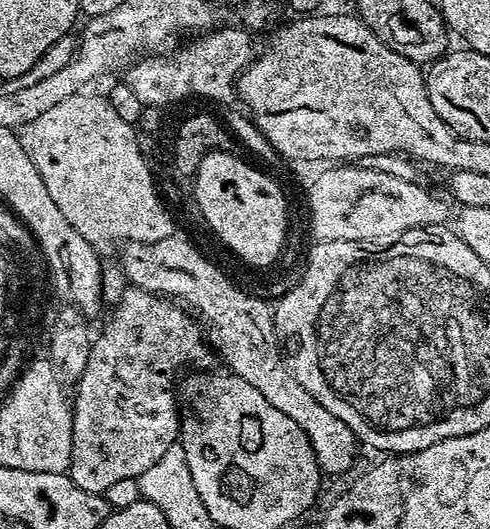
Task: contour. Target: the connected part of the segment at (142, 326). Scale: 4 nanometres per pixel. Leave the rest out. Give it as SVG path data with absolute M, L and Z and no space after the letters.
M128 287L128 290L121 295L116 301L116 306L112 309L112 314L108 317L108 322L104 325L104 330L100 334L95 334L92 342L92 350L88 356L86 363L86 371L82 371L79 381L75 382L76 397L71 402L72 407L72 460L70 462L70 476L72 481L78 487L82 487L82 491L90 491L103 495L106 487L110 487L113 483L118 483L118 479L130 479L131 477L140 478L142 471L147 471L149 467L158 463L158 459L162 459L162 455L166 455L166 451L170 451L170 447L177 444L180 436L180 411L178 408L178 393L174 386L177 384L178 378L189 367L195 367L197 370L204 371L209 368L214 353L210 348L203 332L202 326L187 309L181 307L175 300L161 297L158 293L151 293L145 289Z

